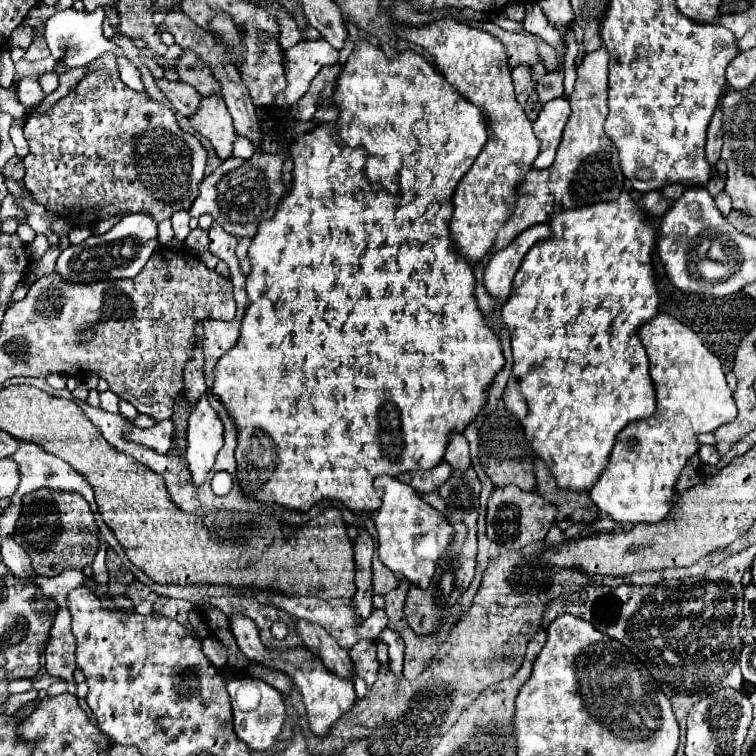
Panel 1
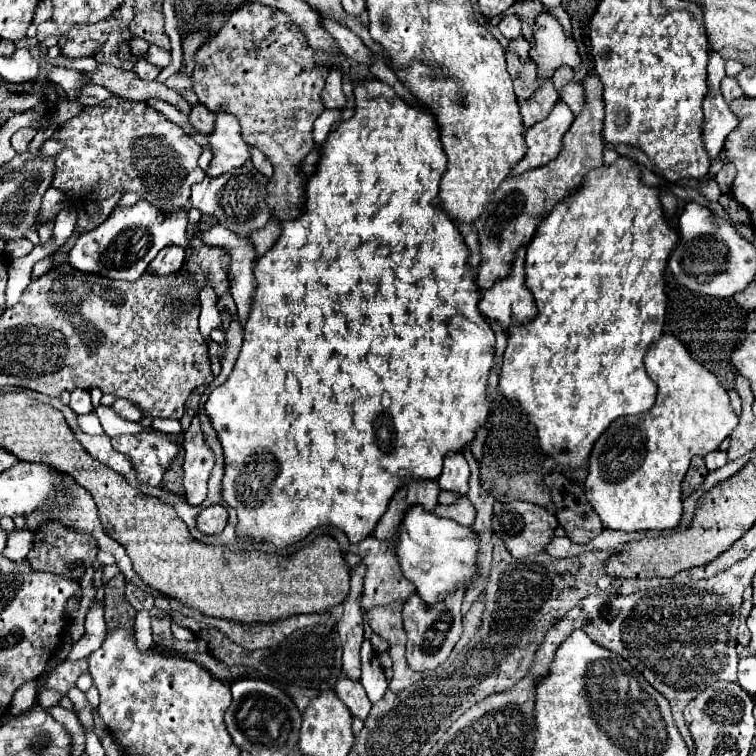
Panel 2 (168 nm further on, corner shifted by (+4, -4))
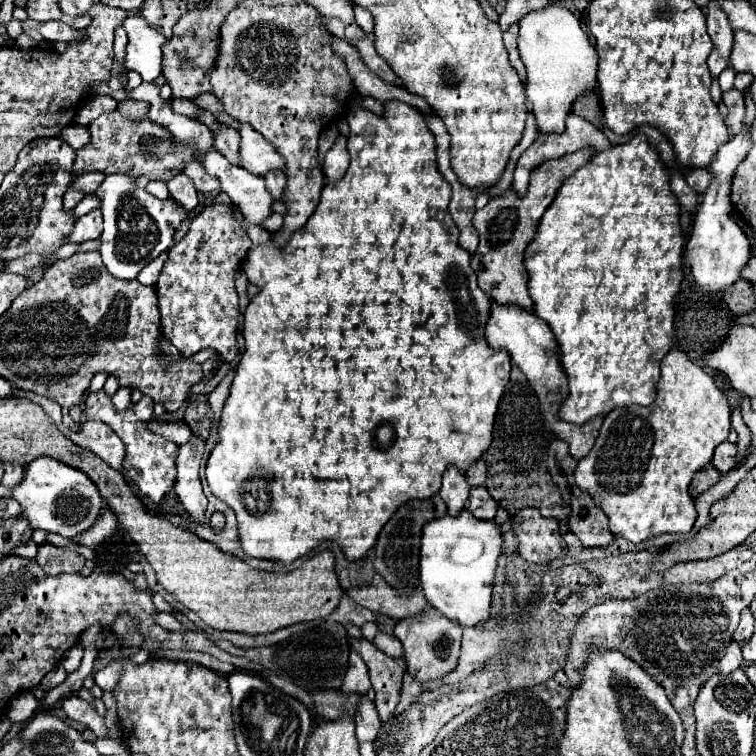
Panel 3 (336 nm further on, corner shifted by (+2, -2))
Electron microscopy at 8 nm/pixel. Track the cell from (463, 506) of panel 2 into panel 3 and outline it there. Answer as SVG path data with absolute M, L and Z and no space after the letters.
M481 487L481 503L479 503L479 507L469 507L473 517L477 517L477 519L493 519L497 509L499 509L499 503L483 487Z

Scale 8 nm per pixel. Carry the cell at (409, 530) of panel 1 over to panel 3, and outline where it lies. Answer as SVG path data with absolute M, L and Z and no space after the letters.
M461 511L457 517L441 517L423 527L423 539L421 539L421 587L425 591L427 601L443 613L447 619L463 625L463 627L475 627L477 623L483 623L491 617L491 593L493 593L493 579L497 571L499 555L503 553L503 537L501 527L495 521L481 521L473 519L469 511Z

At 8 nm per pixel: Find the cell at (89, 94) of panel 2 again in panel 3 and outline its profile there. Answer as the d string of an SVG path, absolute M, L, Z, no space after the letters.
M171 98L169 100L169 106L171 109L179 114L186 115L188 117L195 117L202 113L202 109L196 106L192 101L185 99Z

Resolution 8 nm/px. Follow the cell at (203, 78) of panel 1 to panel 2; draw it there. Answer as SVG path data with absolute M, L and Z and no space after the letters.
M245 3L233 11L231 19L215 33L211 43L205 43L195 53L193 69L193 91L199 101L211 111L225 111L239 119L243 139L265 153L273 163L273 177L269 185L269 207L273 215L281 221L299 215L299 205L303 203L303 189L307 177L299 173L299 165L305 155L313 149L313 121L321 115L323 105L319 99L321 87L327 79L327 67L313 63L313 51L307 47L305 37L299 29L277 9L269 9L259 3Z

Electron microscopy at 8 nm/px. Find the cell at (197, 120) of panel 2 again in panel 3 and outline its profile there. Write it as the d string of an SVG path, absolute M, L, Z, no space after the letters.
M221 125L221 129L215 131L215 149L233 165L239 165L239 141L239 133L229 125Z

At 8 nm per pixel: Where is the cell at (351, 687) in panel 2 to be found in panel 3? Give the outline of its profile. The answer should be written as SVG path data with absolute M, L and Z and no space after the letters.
M367 697L363 699L363 703L357 709L355 725L357 725L357 739L359 739L361 745L367 743L367 741L373 741L377 737L377 733L379 733L381 721L379 721L379 715L375 711L373 701L369 701Z

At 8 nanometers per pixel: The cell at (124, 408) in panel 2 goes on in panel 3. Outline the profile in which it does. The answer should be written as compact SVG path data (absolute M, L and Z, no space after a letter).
M143 397L139 403L135 403L135 415L141 419L141 421L151 421L153 419L153 399L149 397Z

